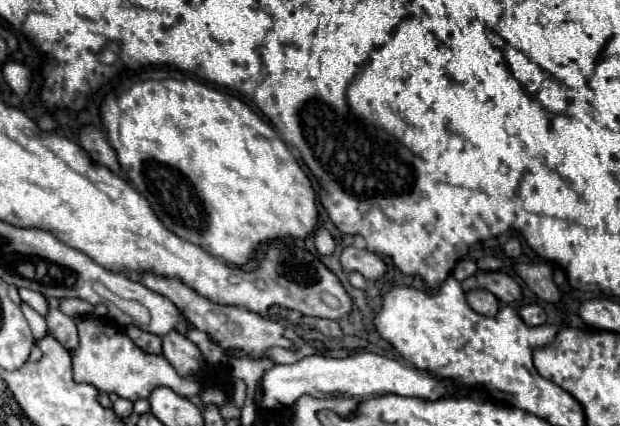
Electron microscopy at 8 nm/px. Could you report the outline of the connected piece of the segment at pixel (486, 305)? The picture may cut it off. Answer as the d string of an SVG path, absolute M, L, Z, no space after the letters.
M470 291L470 293L466 295L466 299L468 299L470 307L472 307L476 313L486 315L486 317L494 317L494 315L498 313L498 309L500 309L498 299L496 299L492 293L488 293L488 291Z

